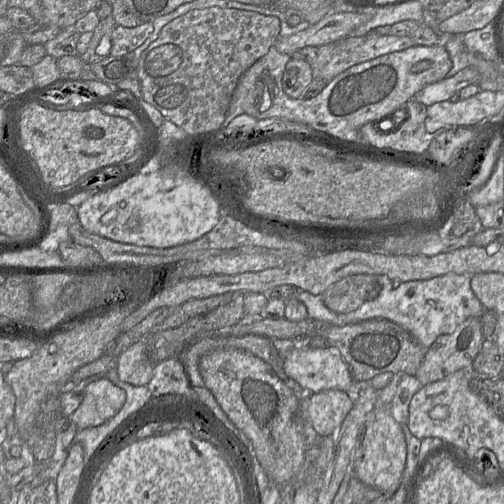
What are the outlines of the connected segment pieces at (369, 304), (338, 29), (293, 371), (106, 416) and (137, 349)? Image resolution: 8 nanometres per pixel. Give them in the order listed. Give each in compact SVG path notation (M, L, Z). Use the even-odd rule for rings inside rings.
M448 273L426 280L393 282L388 276L378 275L378 284L381 287L378 295L348 313L337 313L330 310L324 304L322 294L314 295L297 289L295 298L306 306L308 317L311 319L344 326L369 319L384 318L400 325L423 348L428 349L440 335L452 333L465 319L481 317L486 311L471 289L471 276Z
M338 12L329 13L319 20L316 24L310 25L307 29L297 32L287 38L281 38L280 34L274 43L274 47L283 54L291 55L296 51L306 46L319 47L345 38L350 31L357 28L362 23L362 15L357 12Z
M299 343L284 358L284 371L286 375L295 380L302 392L301 396L318 393L325 390L341 390L356 394L358 383L351 370L338 351L329 346L326 348L311 348Z
M107 378L90 383L79 407L68 418L78 430L99 426L114 417L126 401L126 392Z
M138 340L117 358L119 379L133 386L147 386L155 363L150 359L144 340Z

